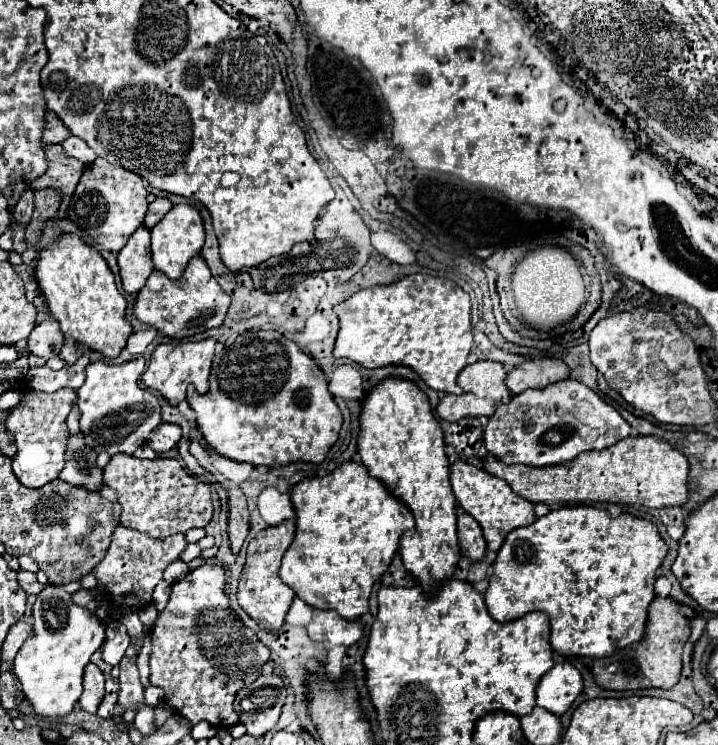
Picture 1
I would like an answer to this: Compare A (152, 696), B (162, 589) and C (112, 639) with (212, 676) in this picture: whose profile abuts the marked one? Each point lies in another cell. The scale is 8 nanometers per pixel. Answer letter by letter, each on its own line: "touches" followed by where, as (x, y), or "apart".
A: touches (160, 688)
B: touches (167, 600)
C: apart

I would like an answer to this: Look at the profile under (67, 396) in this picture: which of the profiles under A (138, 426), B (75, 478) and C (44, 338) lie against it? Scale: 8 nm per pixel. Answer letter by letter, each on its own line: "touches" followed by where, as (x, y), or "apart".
A: touches (76, 394)
B: touches (64, 455)
C: apart

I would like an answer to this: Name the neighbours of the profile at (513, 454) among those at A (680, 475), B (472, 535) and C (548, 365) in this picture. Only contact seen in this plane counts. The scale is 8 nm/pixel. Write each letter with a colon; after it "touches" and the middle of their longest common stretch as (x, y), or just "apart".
A: touches (558, 463)
B: apart
C: touches (541, 388)

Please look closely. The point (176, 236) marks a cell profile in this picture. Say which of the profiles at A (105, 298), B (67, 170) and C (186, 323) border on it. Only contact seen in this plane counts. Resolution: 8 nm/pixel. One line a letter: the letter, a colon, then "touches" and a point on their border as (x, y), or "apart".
A: apart
B: apart
C: touches (179, 276)

